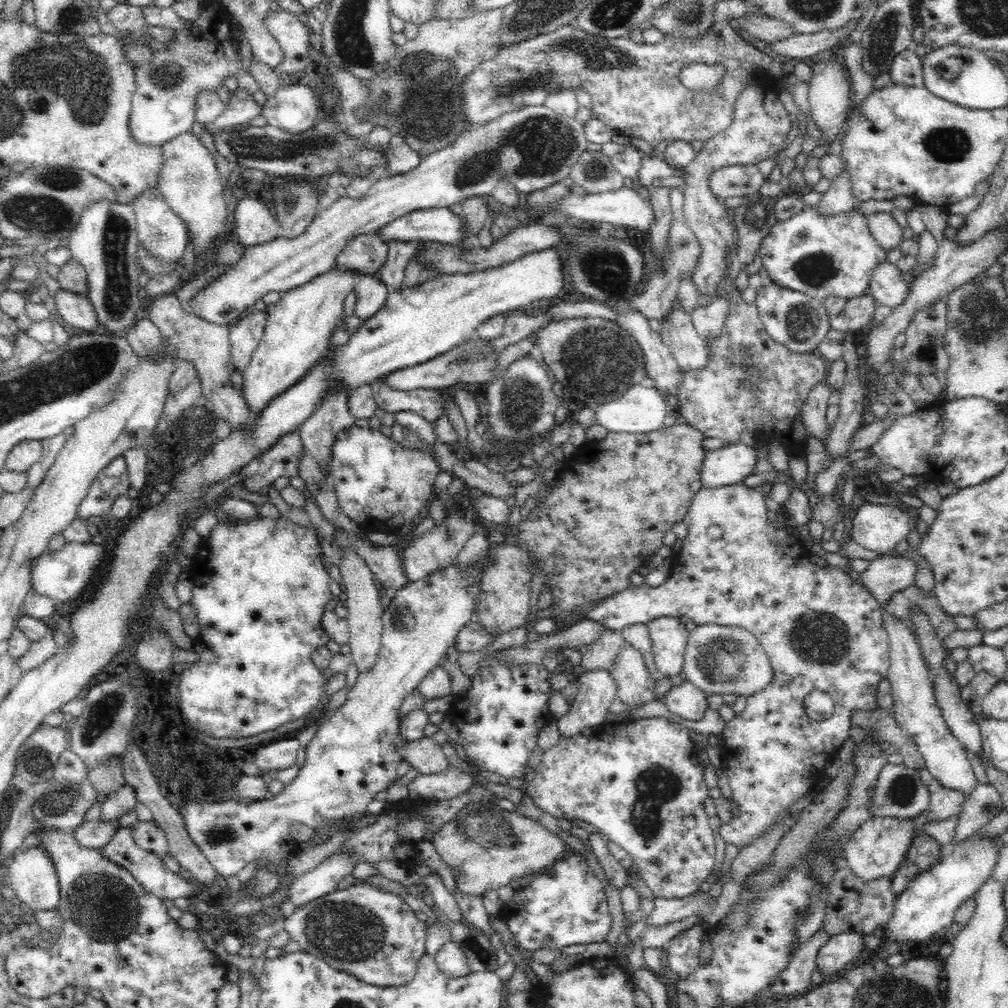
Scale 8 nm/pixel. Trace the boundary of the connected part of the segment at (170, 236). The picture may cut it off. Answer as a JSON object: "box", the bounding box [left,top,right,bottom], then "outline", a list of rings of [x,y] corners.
{"box":[132,187,188,263],"outline":[[[157,187],[143,190],[132,205],[137,222],[139,244],[143,244],[150,255],[160,258],[164,263],[176,263],[183,256],[186,244],[188,244],[188,229],[184,221],[176,216]]]}

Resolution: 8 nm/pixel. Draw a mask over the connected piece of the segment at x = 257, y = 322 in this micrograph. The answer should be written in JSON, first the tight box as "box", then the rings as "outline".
{"box":[230,311,267,372],"outline":[[[254,311],[230,326],[231,362],[233,370],[243,372],[251,363],[254,350],[261,342],[267,313]]]}

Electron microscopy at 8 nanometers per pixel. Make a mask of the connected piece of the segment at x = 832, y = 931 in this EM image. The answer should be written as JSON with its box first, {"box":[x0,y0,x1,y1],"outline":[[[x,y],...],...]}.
{"box":[822,866,897,936],"outline":[[[847,866],[840,867],[832,879],[832,892],[826,907],[826,916],[822,931],[828,936],[855,932],[860,936],[881,934],[885,924],[890,920],[897,900],[891,888],[891,879],[882,877],[863,882]]]}

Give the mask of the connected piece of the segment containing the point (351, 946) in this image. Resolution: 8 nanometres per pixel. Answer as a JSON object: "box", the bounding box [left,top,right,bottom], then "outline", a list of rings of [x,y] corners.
{"box":[280,883,426,986],"outline":[[[356,883],[344,890],[337,889],[329,894],[310,900],[297,907],[291,915],[285,916],[280,924],[298,942],[301,950],[325,960],[332,968],[348,972],[376,986],[402,986],[416,974],[418,960],[425,953],[424,936],[426,920],[406,902],[392,892],[382,892],[368,884]]]}

